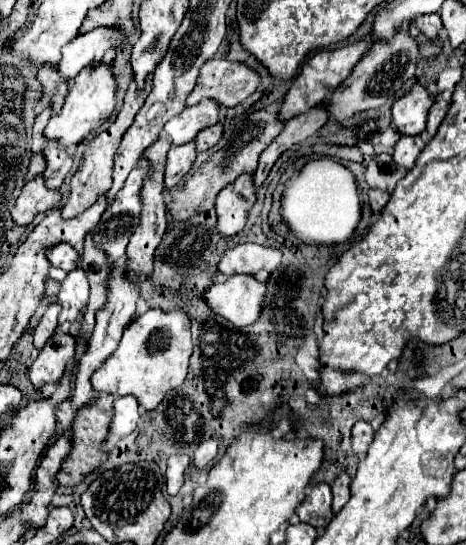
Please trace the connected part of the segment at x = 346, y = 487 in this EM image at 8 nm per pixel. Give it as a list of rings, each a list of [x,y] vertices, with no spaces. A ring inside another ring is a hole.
[[[344,472],[340,474],[334,484],[332,484],[332,496],[334,496],[334,502],[332,502],[332,512],[338,514],[338,510],[348,502],[350,498],[350,476]]]

